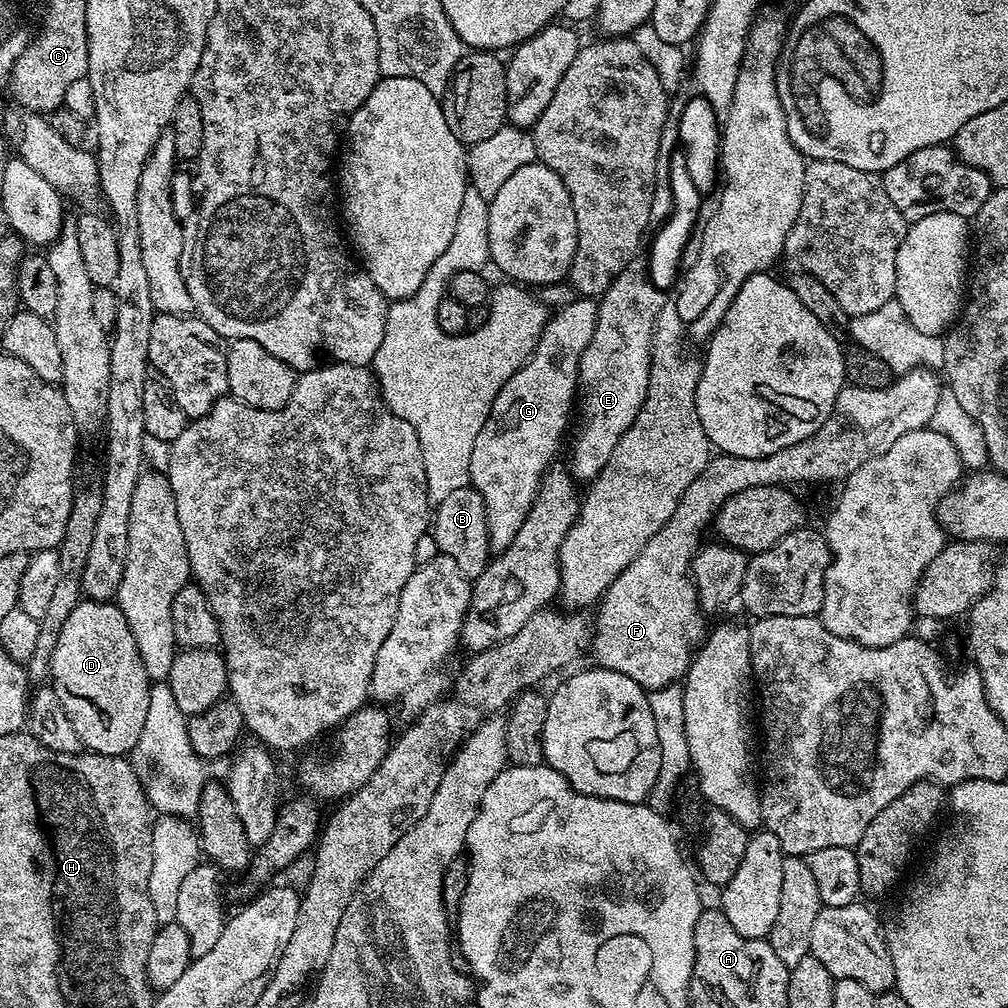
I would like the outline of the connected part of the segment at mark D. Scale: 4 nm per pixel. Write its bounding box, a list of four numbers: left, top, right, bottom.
[50,599,152,757]

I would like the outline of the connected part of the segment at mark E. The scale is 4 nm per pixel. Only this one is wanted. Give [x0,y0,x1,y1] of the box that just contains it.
[567,259,666,482]

